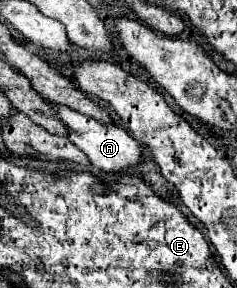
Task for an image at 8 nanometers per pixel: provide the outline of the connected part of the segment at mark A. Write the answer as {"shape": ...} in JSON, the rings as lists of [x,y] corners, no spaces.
{"shape":[[[46,101],[46,103],[54,109],[56,117],[66,125],[66,129],[68,129],[66,137],[88,157],[88,161],[94,169],[102,169],[102,171],[110,171],[110,173],[124,173],[124,169],[138,163],[140,153],[142,153],[142,145],[138,145],[122,127],[100,123],[100,121],[96,121],[88,115],[82,115],[66,105],[58,105],[58,103],[54,105],[50,101]]]}

